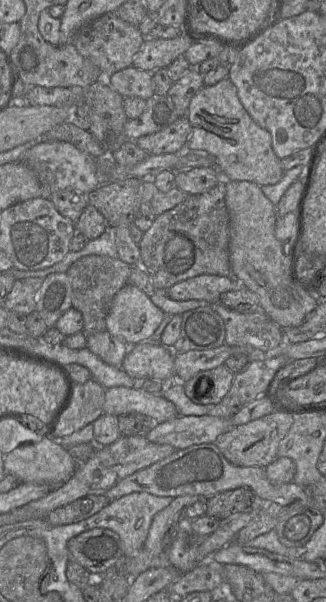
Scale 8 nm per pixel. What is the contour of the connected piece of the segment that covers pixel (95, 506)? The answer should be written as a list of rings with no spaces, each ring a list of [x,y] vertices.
[[[90,494],[56,508],[47,516],[52,525],[65,525],[85,520],[110,503],[105,494]]]

